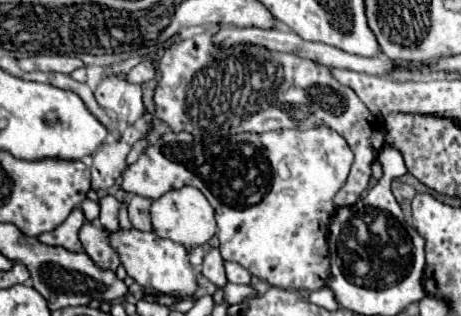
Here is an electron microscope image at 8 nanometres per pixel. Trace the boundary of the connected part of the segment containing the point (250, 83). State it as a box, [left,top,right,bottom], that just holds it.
[153,30,383,206]

